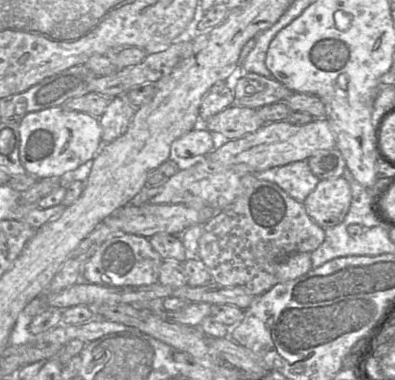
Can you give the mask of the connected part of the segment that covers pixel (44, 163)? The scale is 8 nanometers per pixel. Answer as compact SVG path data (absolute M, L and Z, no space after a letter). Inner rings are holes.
M65 104L27 114L19 123L19 158L26 173L45 179L61 176L94 159L102 143L99 118L71 111Z

